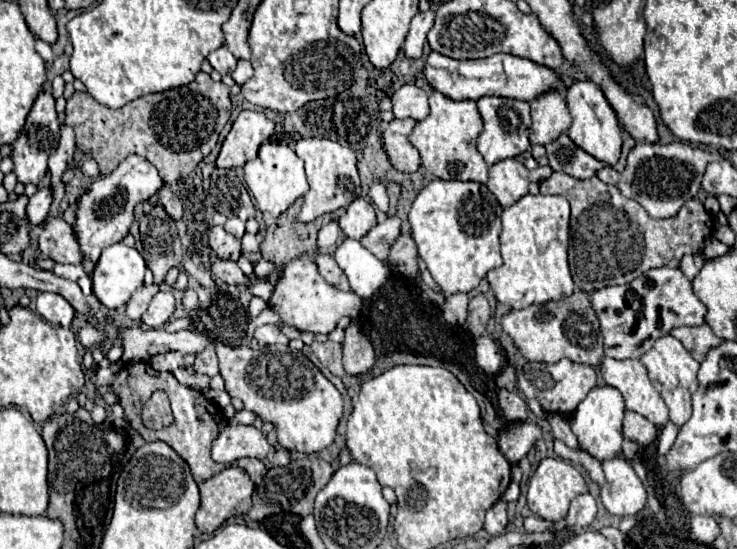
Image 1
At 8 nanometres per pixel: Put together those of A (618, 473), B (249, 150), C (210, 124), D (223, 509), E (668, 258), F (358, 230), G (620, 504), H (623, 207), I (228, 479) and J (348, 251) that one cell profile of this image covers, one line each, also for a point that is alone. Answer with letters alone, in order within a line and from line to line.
A G
B
C
D I
E H
F
J

